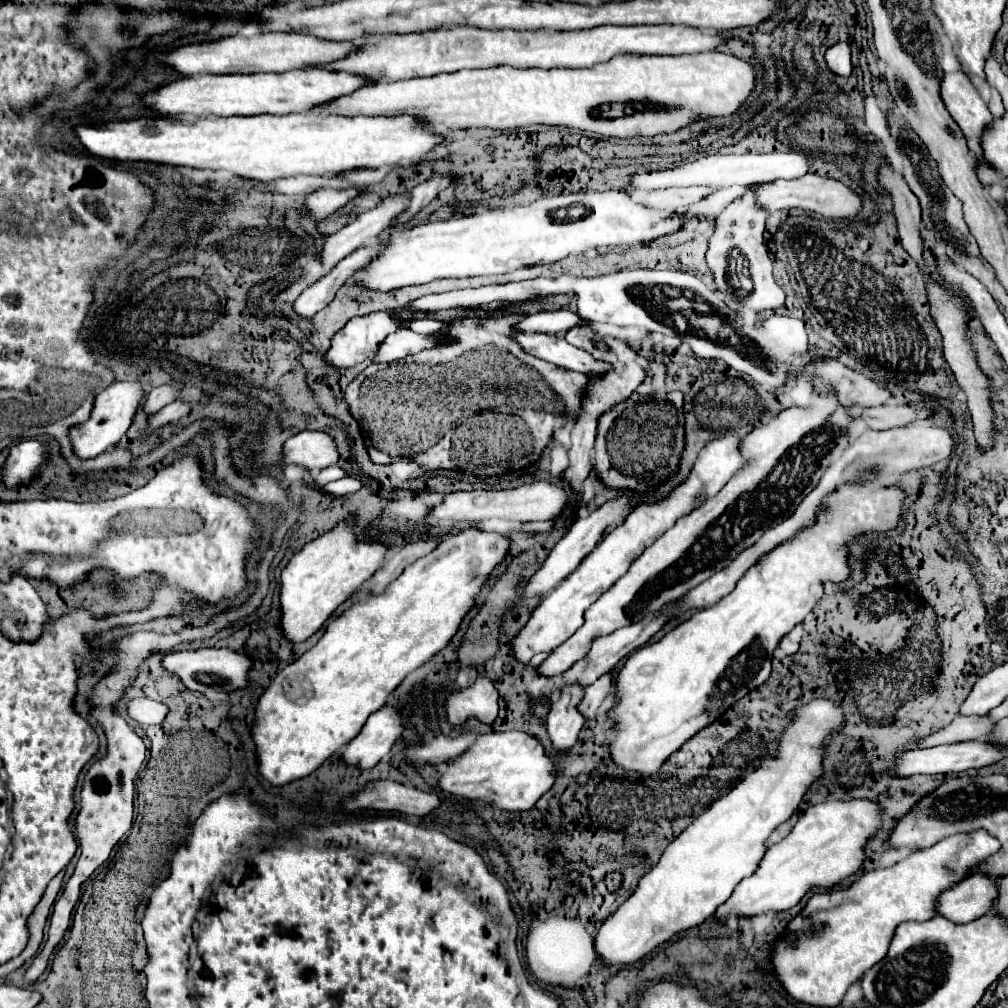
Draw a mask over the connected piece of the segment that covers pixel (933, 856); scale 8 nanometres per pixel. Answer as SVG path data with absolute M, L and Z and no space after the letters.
M986 829L958 833L944 837L934 847L918 849L892 867L858 877L848 889L816 893L774 947L772 963L788 995L816 1007L836 1007L848 987L886 957L900 923L936 917L940 893L970 877L972 871L998 849L998 839L986 833Z

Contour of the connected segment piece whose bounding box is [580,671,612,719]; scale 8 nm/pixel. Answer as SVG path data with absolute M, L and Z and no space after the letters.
M612 671L604 673L596 683L592 683L592 685L586 687L586 695L584 695L582 703L580 703L580 711L582 711L588 719L592 719L592 717L596 715L596 709L598 709L598 707L602 705L602 701L608 697L610 687L612 687Z

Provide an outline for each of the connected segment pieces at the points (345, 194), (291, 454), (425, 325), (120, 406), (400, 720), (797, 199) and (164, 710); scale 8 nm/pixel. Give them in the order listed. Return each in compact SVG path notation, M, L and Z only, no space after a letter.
M324 187L324 189L318 189L306 197L306 213L314 219L328 217L360 193L362 193L362 189L358 189L358 187L344 187L344 189Z
M302 431L290 437L284 445L284 461L302 465L310 471L320 471L336 465L340 459L334 437L322 431Z
M417 319L412 321L406 327L402 329L409 329L411 331L422 333L422 334L431 334L438 329L442 329L446 325L446 321L437 321L432 319Z
M116 381L108 389L98 393L96 401L94 401L92 417L86 423L70 429L70 439L74 443L76 455L82 459L88 459L88 457L96 457L96 455L104 453L106 449L114 447L124 437L128 427L132 425L136 409L142 403L142 397L144 397L144 389L142 389L140 381Z
M384 705L368 717L362 733L354 737L344 749L342 759L348 765L356 765L360 769L374 767L384 755L390 753L394 743L402 737L406 729L402 709Z
M808 173L800 179L776 179L770 183L764 183L756 189L758 195L758 205L768 209L768 211L778 211L778 209L804 209L804 211L814 211L826 219L856 219L860 213L862 201L854 189L848 185L830 179L830 177L820 177L816 173Z
M148 697L142 699L134 699L128 705L128 713L132 719L136 719L138 723L150 723L150 725L158 725L164 721L164 717L168 715L168 705L160 703L160 701L152 701Z

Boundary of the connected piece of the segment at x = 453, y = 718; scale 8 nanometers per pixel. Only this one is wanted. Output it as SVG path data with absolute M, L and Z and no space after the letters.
M482 675L468 689L454 691L446 699L448 721L454 725L462 725L464 719L476 717L482 723L494 723L498 715L498 691L492 681Z

